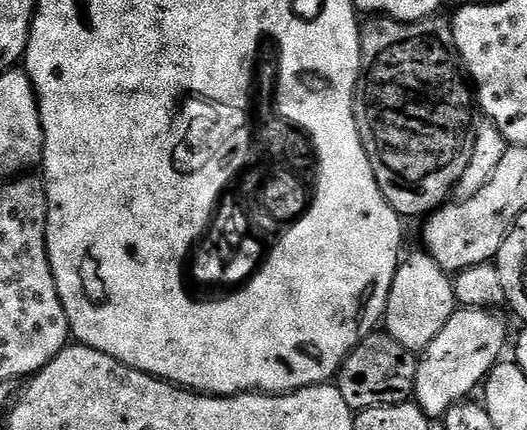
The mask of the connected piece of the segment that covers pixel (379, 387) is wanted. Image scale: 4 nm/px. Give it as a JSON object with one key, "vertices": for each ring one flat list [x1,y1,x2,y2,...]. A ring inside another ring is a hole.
{"vertices":[[368,332,361,337,360,343,352,349,350,356,346,356,339,374,334,379,334,385,342,392,342,400,346,400,346,404,353,412,375,406,402,404,416,393,417,361,417,355,413,351,402,348,402,344,398,344,398,340,394,340,387,332]]}

